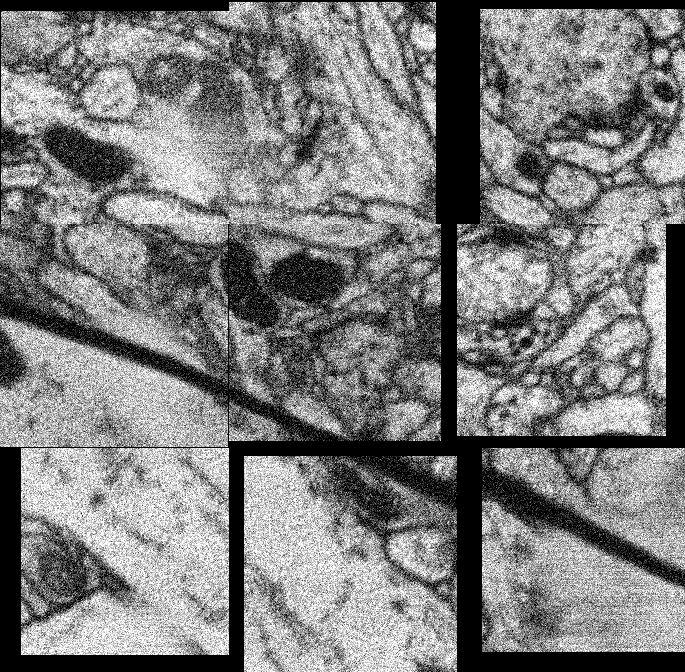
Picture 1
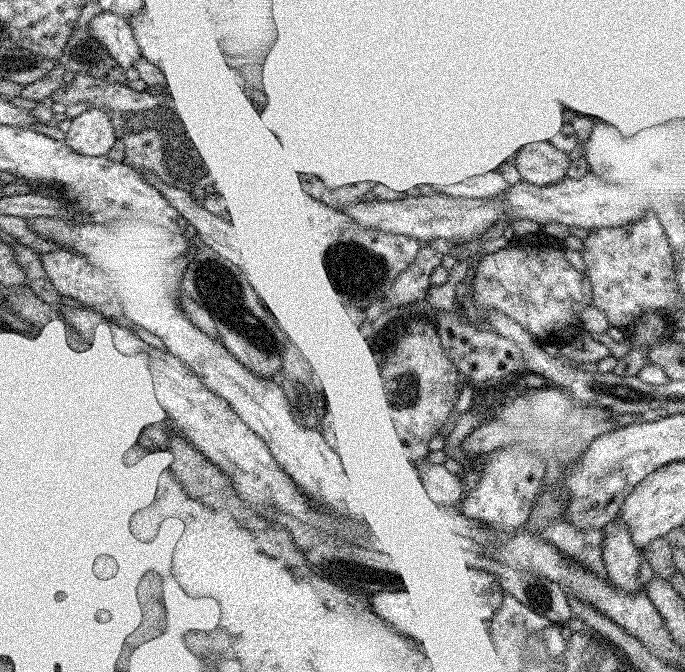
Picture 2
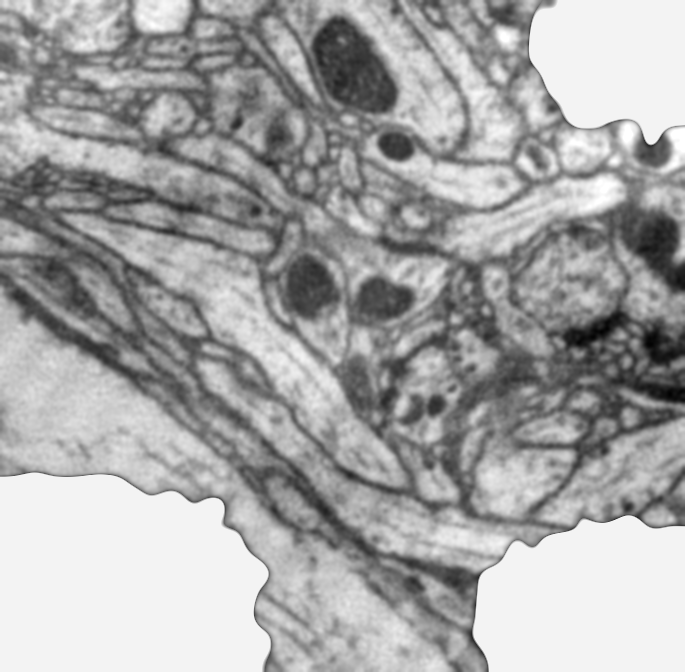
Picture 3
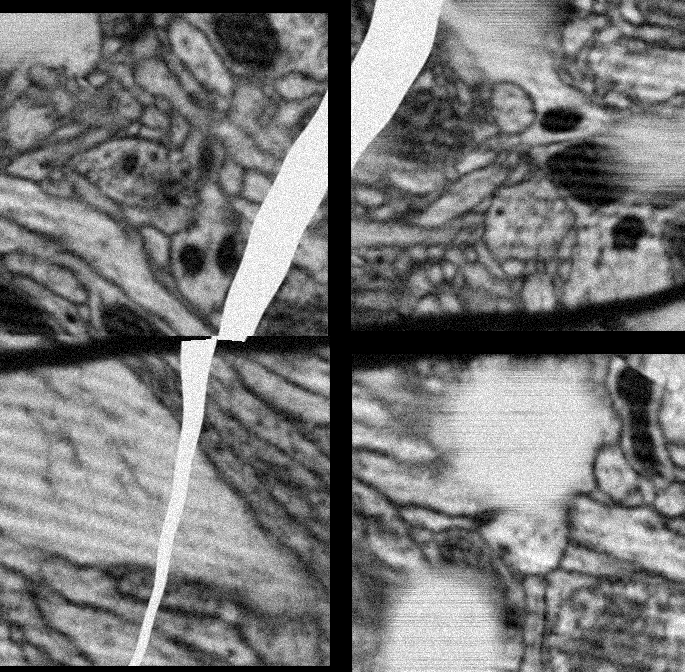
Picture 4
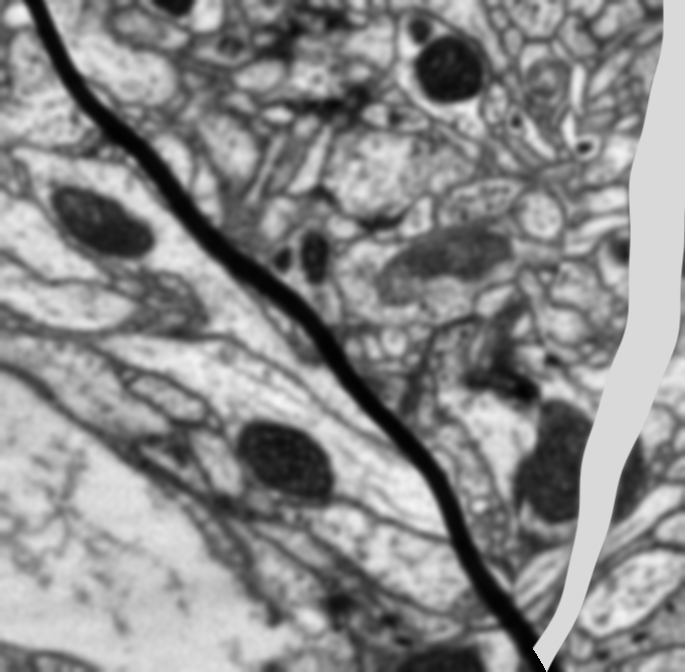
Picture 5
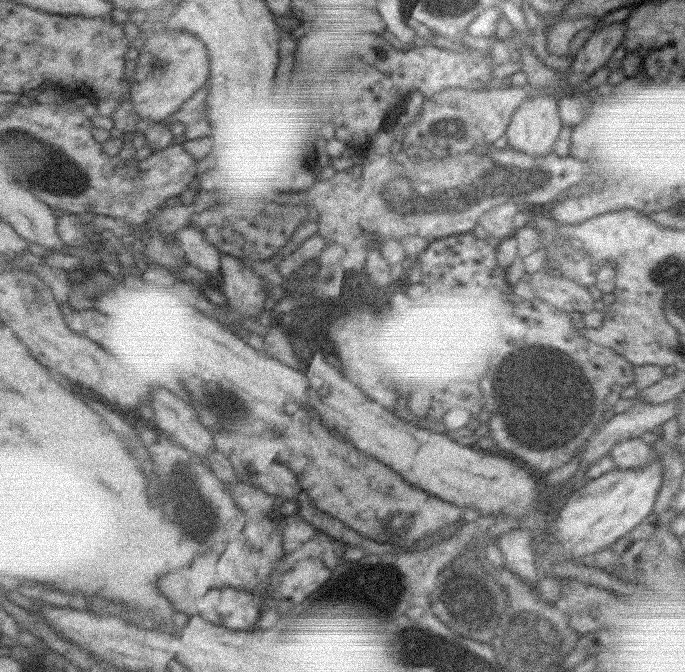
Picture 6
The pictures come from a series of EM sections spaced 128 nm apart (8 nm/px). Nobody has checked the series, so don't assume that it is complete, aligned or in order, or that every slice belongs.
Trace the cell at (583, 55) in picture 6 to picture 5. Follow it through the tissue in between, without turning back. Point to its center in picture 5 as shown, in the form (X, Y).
(598, 81)

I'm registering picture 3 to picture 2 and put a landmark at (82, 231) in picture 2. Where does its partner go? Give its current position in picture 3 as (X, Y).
(167, 243)

